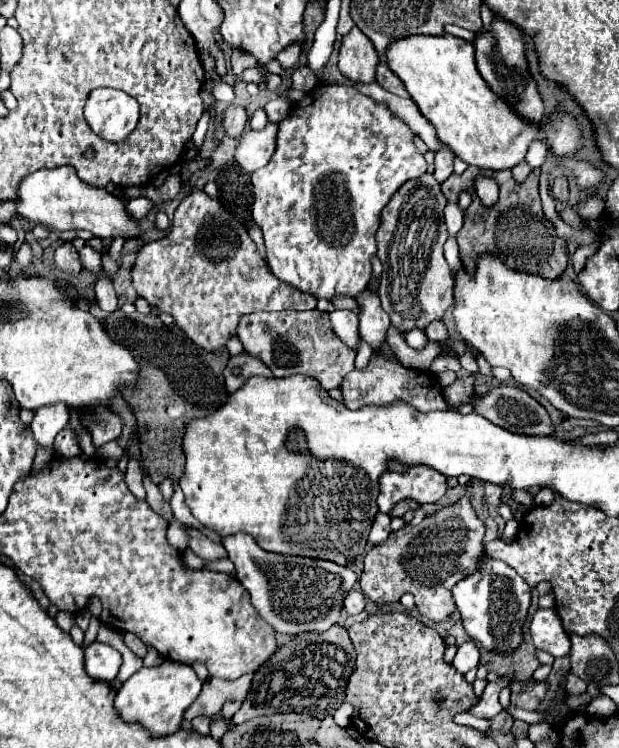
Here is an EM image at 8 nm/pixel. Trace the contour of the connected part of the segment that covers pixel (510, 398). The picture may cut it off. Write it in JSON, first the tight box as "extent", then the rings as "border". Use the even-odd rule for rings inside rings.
{"extent":[471,385,555,435],"border":[[[501,385],[501,387],[491,389],[487,395],[481,395],[477,401],[471,401],[471,405],[483,417],[487,417],[491,423],[495,423],[511,433],[519,433],[519,435],[553,435],[555,433],[555,425],[553,425],[549,413],[545,411],[545,407],[541,407],[523,389]]]}

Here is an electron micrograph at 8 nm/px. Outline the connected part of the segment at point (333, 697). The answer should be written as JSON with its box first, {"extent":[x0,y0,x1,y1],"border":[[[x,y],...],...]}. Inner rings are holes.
{"extent":[233,625,355,725],"border":[[[333,625],[325,633],[295,635],[271,655],[267,665],[261,665],[253,673],[251,689],[233,721],[241,725],[253,717],[273,713],[307,713],[323,719],[325,715],[331,715],[345,699],[345,687],[353,671],[353,663],[355,649],[347,629],[341,625]]]}

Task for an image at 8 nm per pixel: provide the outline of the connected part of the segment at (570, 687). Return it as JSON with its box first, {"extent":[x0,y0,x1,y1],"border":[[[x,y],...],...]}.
{"extent":[565,675,587,695],"border":[[[567,675],[567,681],[565,681],[565,691],[571,693],[571,695],[579,695],[579,693],[585,693],[587,689],[587,683],[575,675]]]}

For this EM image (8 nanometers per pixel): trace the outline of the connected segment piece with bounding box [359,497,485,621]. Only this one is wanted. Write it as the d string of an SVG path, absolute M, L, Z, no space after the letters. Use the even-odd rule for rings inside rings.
M465 497L451 507L427 515L419 525L405 525L391 533L383 545L375 545L365 557L367 563L359 579L361 591L377 605L395 603L405 591L409 591L413 593L417 611L423 619L445 621L455 609L451 587L471 575L479 565L479 557L485 551L481 543L483 535L485 525Z

